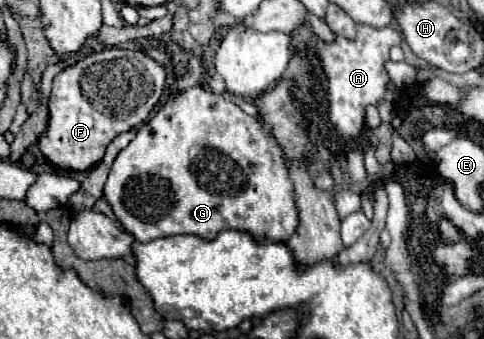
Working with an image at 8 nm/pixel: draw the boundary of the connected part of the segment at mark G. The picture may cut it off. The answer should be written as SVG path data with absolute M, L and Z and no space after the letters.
M193 86L173 94L165 104L161 104L155 110L149 122L141 124L135 140L131 140L129 146L125 146L117 154L111 166L109 178L105 182L103 196L109 200L119 224L129 234L133 234L137 242L151 242L157 238L177 236L177 234L195 234L195 236L201 236L203 240L213 240L221 230L245 230L249 234L255 234L255 238L271 238L273 242L285 242L285 228L287 228L287 240L289 240L291 234L295 232L295 226L299 224L299 218L295 218L295 200L291 198L291 182L287 178L287 166L283 166L283 158L279 158L279 154L281 150L275 146L275 142L271 142L271 136L267 134L267 130L263 130L263 124L255 116L245 114L237 104L233 104L225 96L215 96L213 92L201 86Z

